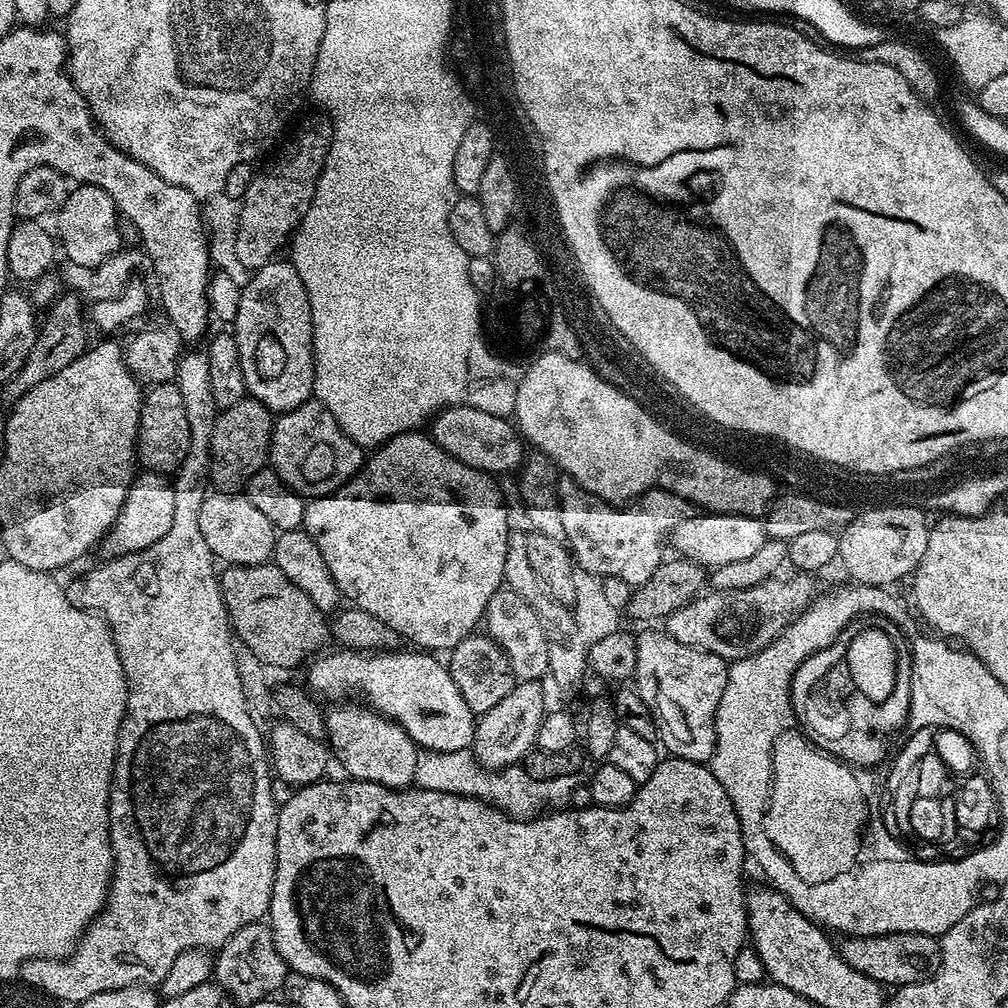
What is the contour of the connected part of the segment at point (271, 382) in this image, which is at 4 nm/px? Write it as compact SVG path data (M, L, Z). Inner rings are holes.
M273 258L255 269L249 284L240 289L241 301L234 321L238 358L242 358L242 378L246 378L247 395L265 405L272 414L289 412L302 406L313 395L314 362L312 361L312 315L310 298L298 270L287 259Z

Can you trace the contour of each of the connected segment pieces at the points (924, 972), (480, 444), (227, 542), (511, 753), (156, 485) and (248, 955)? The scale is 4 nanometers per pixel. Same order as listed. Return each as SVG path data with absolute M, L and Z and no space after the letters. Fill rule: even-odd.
M926 932L844 936L841 941L839 941L838 947L842 959L850 966L854 966L854 970L874 978L879 984L885 986L917 984L933 976L940 965L940 945L937 937Z
M454 406L444 408L431 417L430 435L433 442L446 454L458 458L466 466L478 469L479 472L497 474L496 472L512 472L523 465L526 459L525 441L522 439L515 423L511 419L494 414L486 414L486 410L474 410L470 406Z
M213 491L211 494L205 495L204 501L202 502L202 514L198 514L198 526L202 526L202 538L206 538L206 546L210 546L213 557L217 561L223 562L225 565L231 566L234 564L263 564L265 562L272 560L272 548L276 544L277 530L275 526L267 520L263 514L253 504L248 501L247 495L237 492L222 492L222 491Z
M538 680L513 683L506 698L502 698L493 709L479 715L471 751L476 760L487 770L503 771L519 765L524 757L536 748L538 726L542 726L542 718L546 711L544 686Z
M141 471L138 479L128 489L126 502L122 502L122 510L112 524L112 529L100 541L99 551L104 551L103 555L111 558L146 550L146 546L154 546L154 542L164 537L166 530L170 530L170 522L174 522L172 480L159 472Z
M259 920L242 926L242 930L234 930L228 941L219 945L214 956L214 982L236 1006L250 1006L269 999L279 993L276 991L283 986L287 976L290 976L290 969L274 946L271 927Z

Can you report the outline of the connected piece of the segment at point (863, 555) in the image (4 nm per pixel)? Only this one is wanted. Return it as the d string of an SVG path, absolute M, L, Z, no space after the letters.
M896 507L870 508L860 515L853 515L850 523L839 533L839 563L844 563L845 570L856 579L853 581L857 585L892 586L895 580L903 576L911 577L922 562L922 554L926 554L930 520L919 507Z

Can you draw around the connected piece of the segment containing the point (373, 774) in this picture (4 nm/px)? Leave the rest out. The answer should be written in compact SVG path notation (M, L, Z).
M340 702L337 708L327 709L327 739L326 743L330 749L331 755L348 771L347 775L354 780L365 780L366 782L374 782L381 784L387 788L401 789L407 788L416 779L416 758L418 749L415 742L410 738L410 734L406 734L406 730L402 730L402 726L397 724L395 720L388 719L387 716L381 716L374 709L369 708L363 702L357 704L344 704L348 702Z

